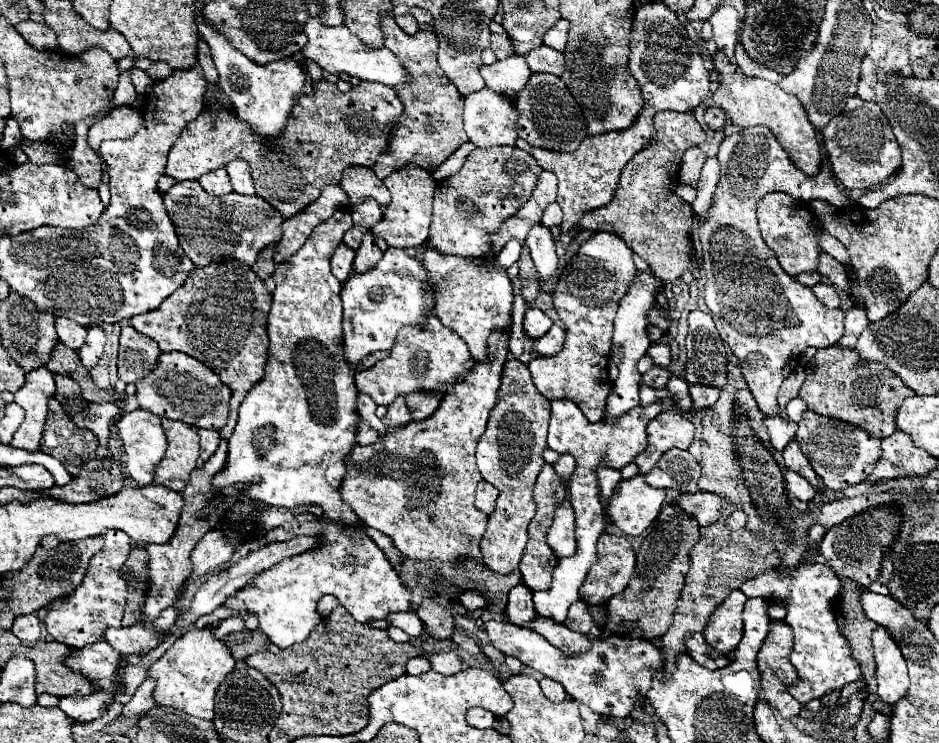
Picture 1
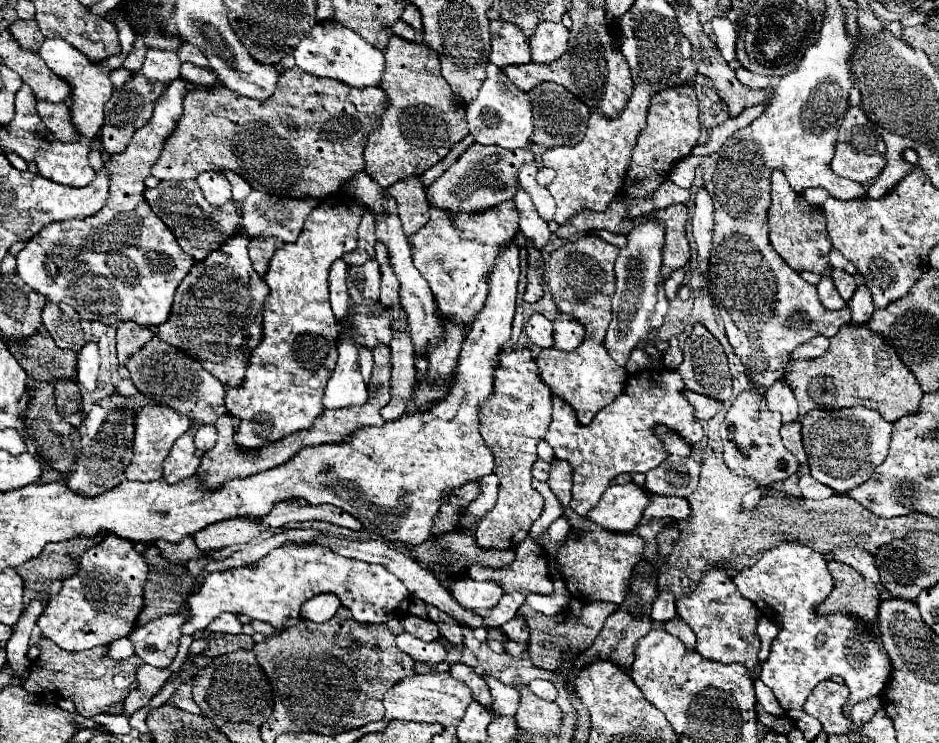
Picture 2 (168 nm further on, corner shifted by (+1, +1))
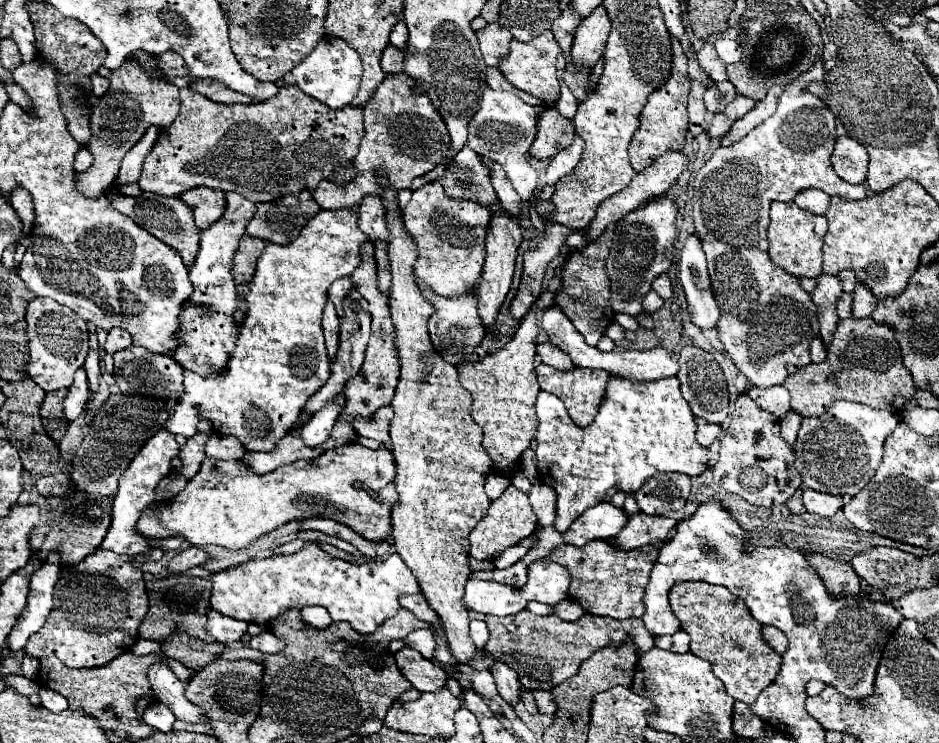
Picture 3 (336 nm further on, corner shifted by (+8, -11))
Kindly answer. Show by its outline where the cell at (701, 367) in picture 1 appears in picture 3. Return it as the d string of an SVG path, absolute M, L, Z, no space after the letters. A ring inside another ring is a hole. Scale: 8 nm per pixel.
M682 347L680 351L680 371L676 375L680 379L680 389L684 399L688 401L692 413L696 417L706 419L708 423L722 425L728 417L728 385L718 361L700 347Z

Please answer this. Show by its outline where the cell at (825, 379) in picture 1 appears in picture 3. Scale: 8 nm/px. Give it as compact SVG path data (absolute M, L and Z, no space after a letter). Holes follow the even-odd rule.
M844 319L838 323L834 339L828 347L828 355L818 365L806 365L796 369L784 381L790 391L792 409L802 417L820 417L834 401L846 399L864 403L872 409L884 409L900 413L902 405L916 393L914 379L902 365L900 345L896 343L892 327L876 323L874 319Z

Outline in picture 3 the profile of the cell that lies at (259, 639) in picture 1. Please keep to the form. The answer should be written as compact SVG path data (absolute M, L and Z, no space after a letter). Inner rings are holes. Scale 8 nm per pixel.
M172 633L160 641L160 653L180 661L192 671L200 671L214 661L226 647L222 643L206 643L202 639L188 637L186 633Z

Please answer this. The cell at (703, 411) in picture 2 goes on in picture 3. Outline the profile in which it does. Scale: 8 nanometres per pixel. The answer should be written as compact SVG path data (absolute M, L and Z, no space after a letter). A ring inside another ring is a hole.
M696 419L696 425L698 425L696 439L698 439L704 447L710 447L710 445L714 443L714 439L718 437L720 427L718 427L718 425L712 425L712 423L706 423L704 419Z

